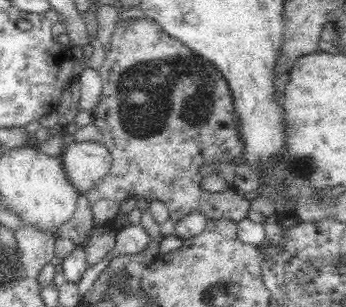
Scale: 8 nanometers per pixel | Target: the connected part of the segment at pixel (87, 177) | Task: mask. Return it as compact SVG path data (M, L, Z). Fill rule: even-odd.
M74 141L64 145L61 157L67 178L79 194L96 187L112 165L109 149L96 142Z

